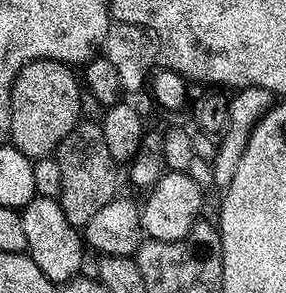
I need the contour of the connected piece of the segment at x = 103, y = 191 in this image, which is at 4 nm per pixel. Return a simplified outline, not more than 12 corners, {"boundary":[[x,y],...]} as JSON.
{"boundary":[[81,120],[54,154],[66,219],[83,227],[118,196],[106,135]]}

